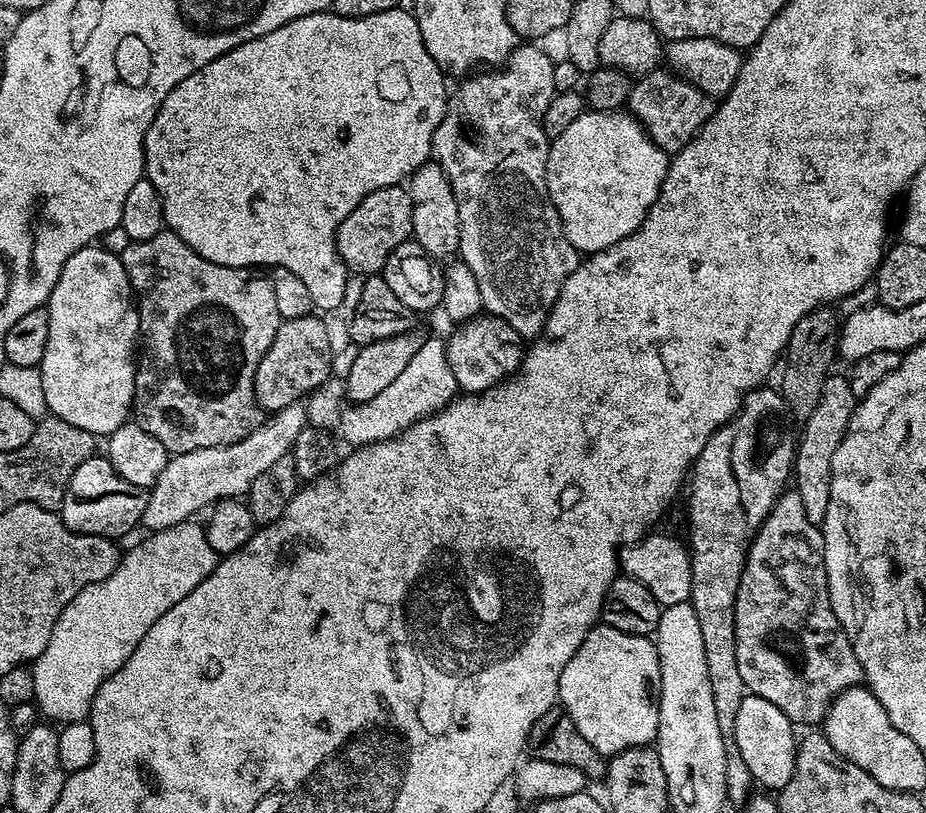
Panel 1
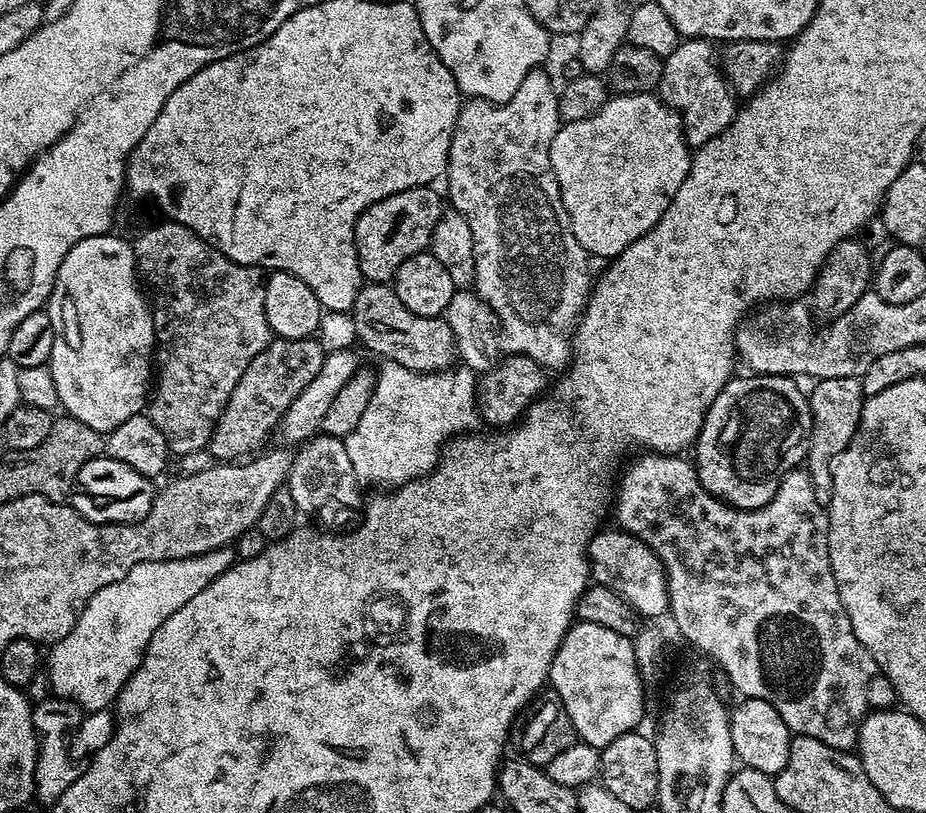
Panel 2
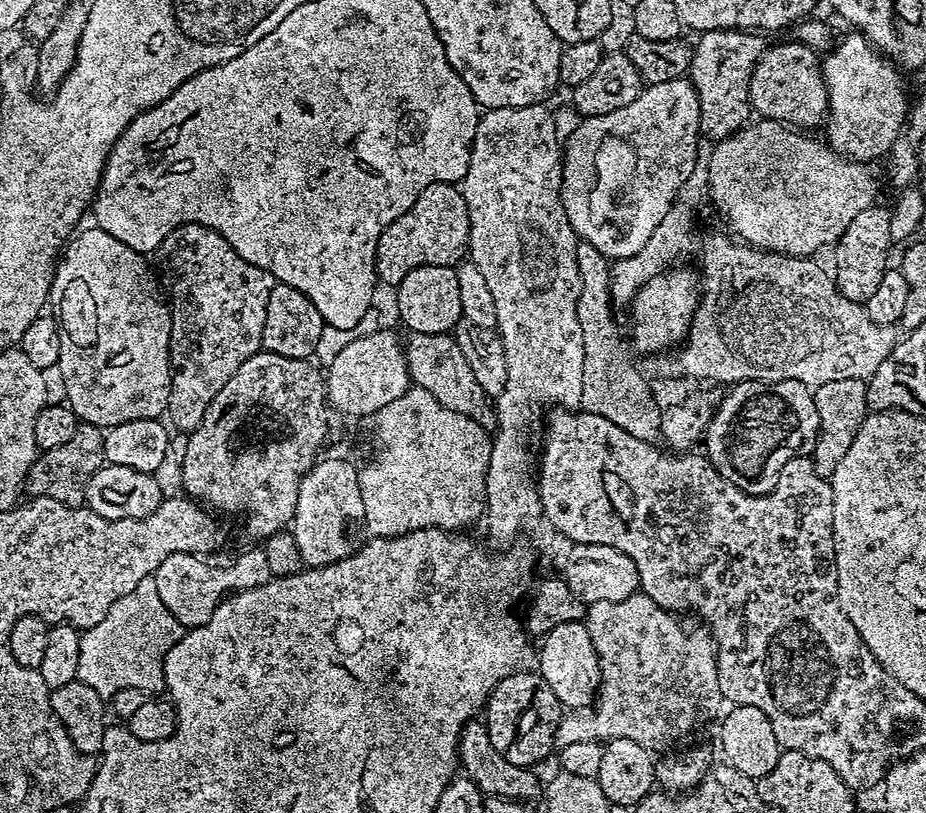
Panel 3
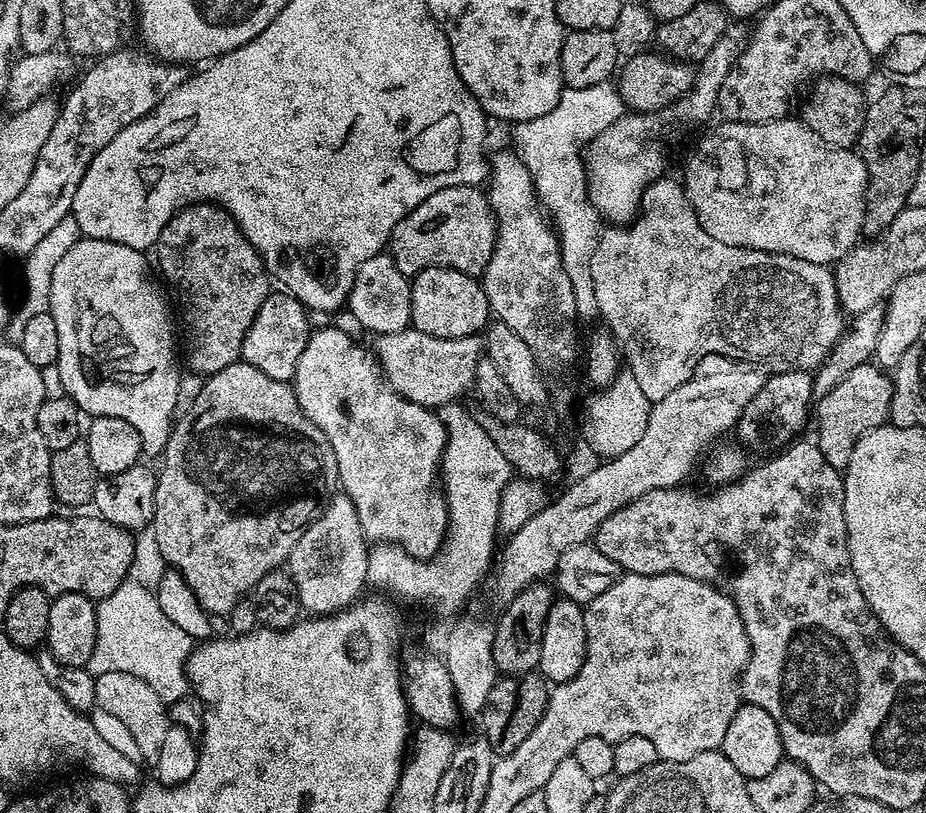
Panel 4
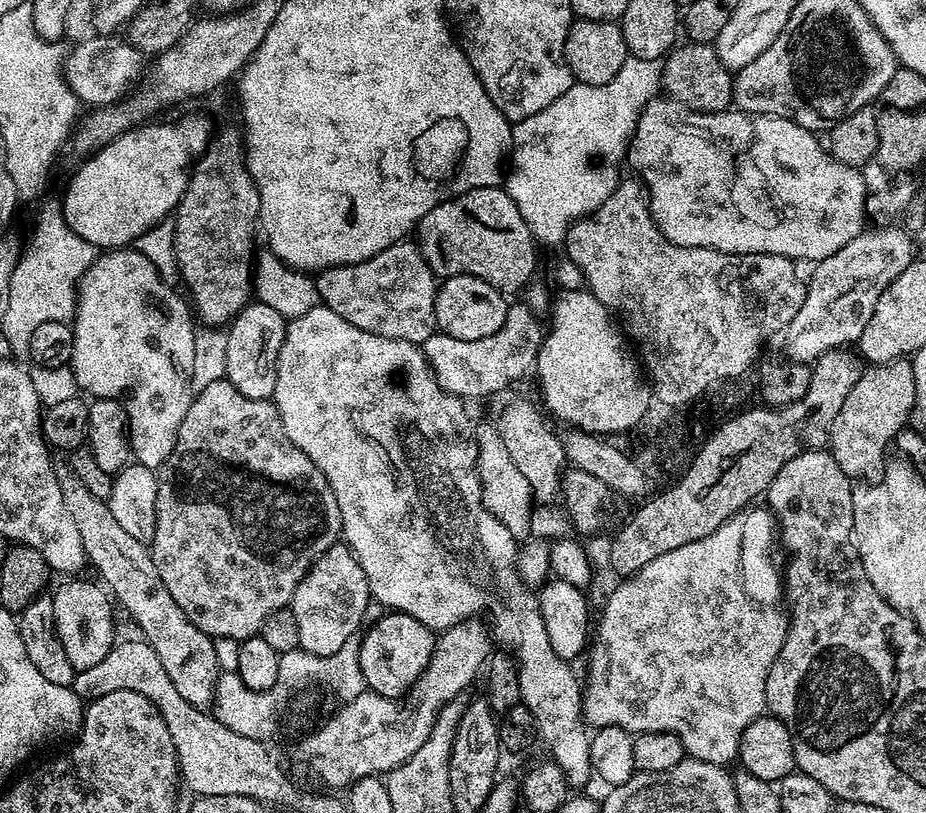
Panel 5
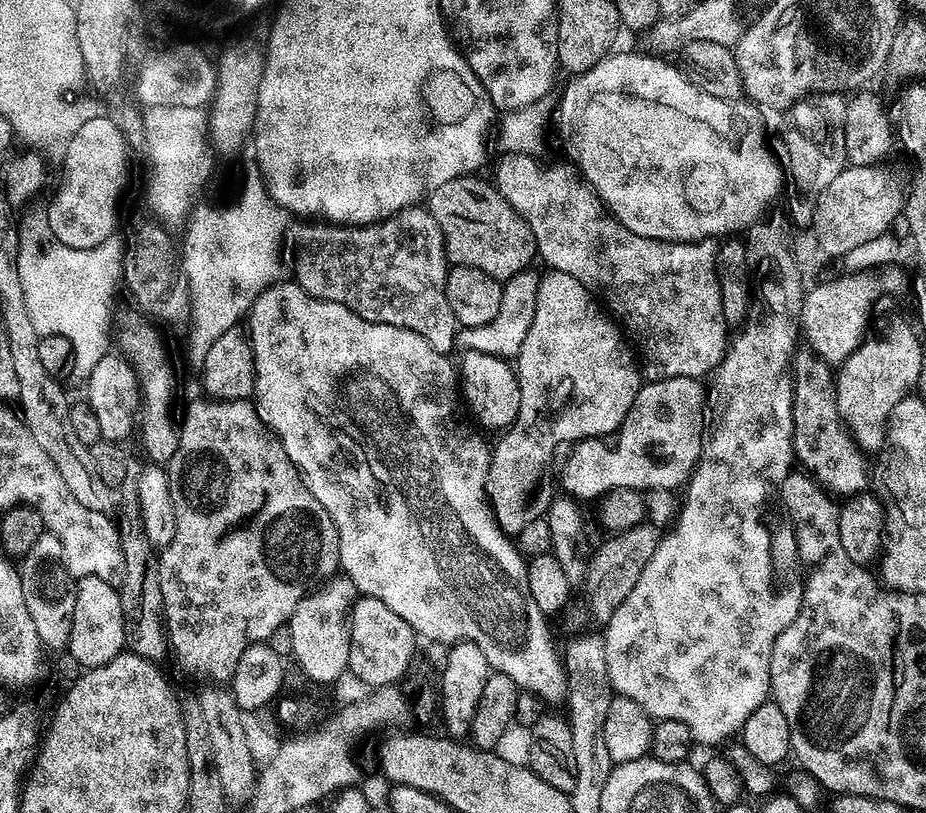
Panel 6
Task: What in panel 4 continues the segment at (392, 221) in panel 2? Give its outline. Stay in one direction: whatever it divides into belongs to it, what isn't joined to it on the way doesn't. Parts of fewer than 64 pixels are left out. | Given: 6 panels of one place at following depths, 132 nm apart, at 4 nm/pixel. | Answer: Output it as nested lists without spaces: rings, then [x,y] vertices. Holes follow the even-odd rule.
[[[463,184],[430,194],[392,232],[392,261],[409,278],[427,268],[453,268],[467,276],[483,277],[496,248],[496,216],[479,187]]]

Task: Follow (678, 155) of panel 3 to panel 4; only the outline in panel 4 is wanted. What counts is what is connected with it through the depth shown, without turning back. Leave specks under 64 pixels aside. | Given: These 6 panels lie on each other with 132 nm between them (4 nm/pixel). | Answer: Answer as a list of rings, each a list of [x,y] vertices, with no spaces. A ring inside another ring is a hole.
[[[729,23],[717,45],[698,63],[695,69],[696,81],[692,84],[692,89],[672,107],[664,109],[663,112],[625,114],[618,122],[602,130],[602,134],[598,134],[588,145],[588,196],[597,212],[609,225],[624,226],[635,220],[650,185],[665,175],[664,139],[668,136],[668,128],[674,127],[675,124],[680,128],[696,128],[699,124],[706,123],[712,112],[714,116],[722,82],[726,82],[726,74],[730,74],[741,50],[748,44],[749,29],[744,29],[740,24],[743,23]]]

